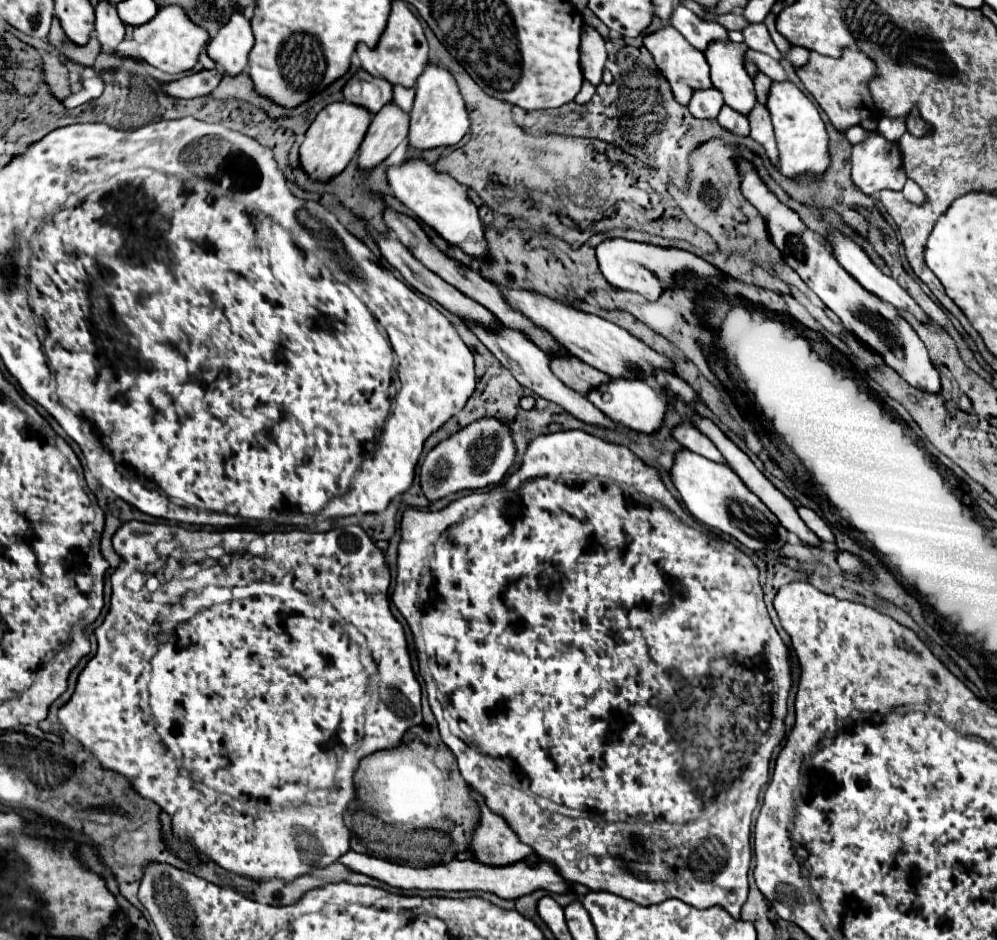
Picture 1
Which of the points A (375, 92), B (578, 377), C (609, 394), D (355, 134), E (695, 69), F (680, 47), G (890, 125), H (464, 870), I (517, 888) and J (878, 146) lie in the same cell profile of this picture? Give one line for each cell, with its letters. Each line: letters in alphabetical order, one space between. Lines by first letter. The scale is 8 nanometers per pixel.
A
B
C
D
E F
G
H I
J

